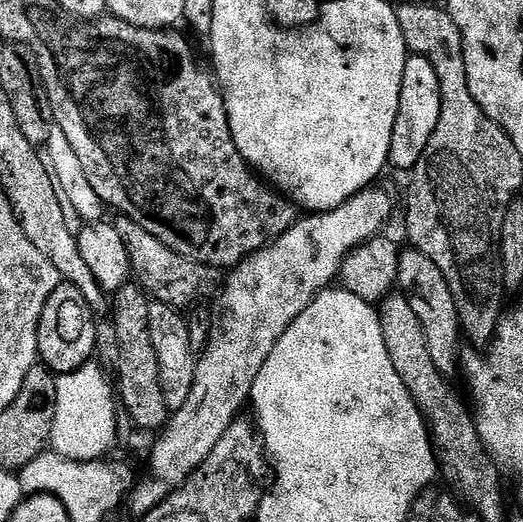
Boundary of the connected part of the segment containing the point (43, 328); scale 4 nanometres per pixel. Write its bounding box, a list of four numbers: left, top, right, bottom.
[37,282,97,376]

